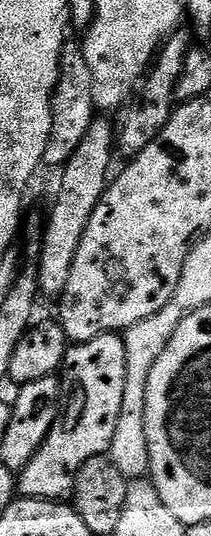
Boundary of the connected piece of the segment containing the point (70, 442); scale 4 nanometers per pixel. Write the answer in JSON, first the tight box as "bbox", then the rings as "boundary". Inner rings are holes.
{"bbox":[17,334,125,500],"boundary":[[[122,334],[93,337],[93,341],[68,346],[67,355],[61,368],[61,402],[55,424],[45,437],[41,449],[30,459],[17,475],[17,491],[24,499],[62,500],[75,490],[75,475],[89,461],[98,455],[107,455],[111,449],[113,433],[121,415],[125,397],[125,345]]]}

